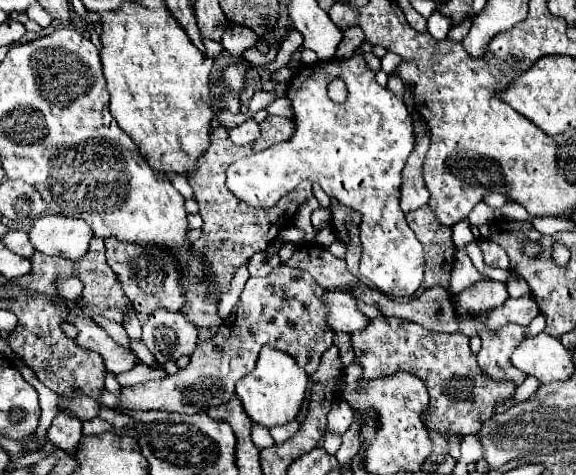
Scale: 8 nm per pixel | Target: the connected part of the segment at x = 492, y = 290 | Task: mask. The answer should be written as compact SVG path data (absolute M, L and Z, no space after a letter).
M481 281L481 283L461 291L459 295L455 295L453 303L455 303L455 309L459 315L481 315L481 313L487 313L487 311L499 307L507 299L509 299L509 293L507 293L505 283Z

